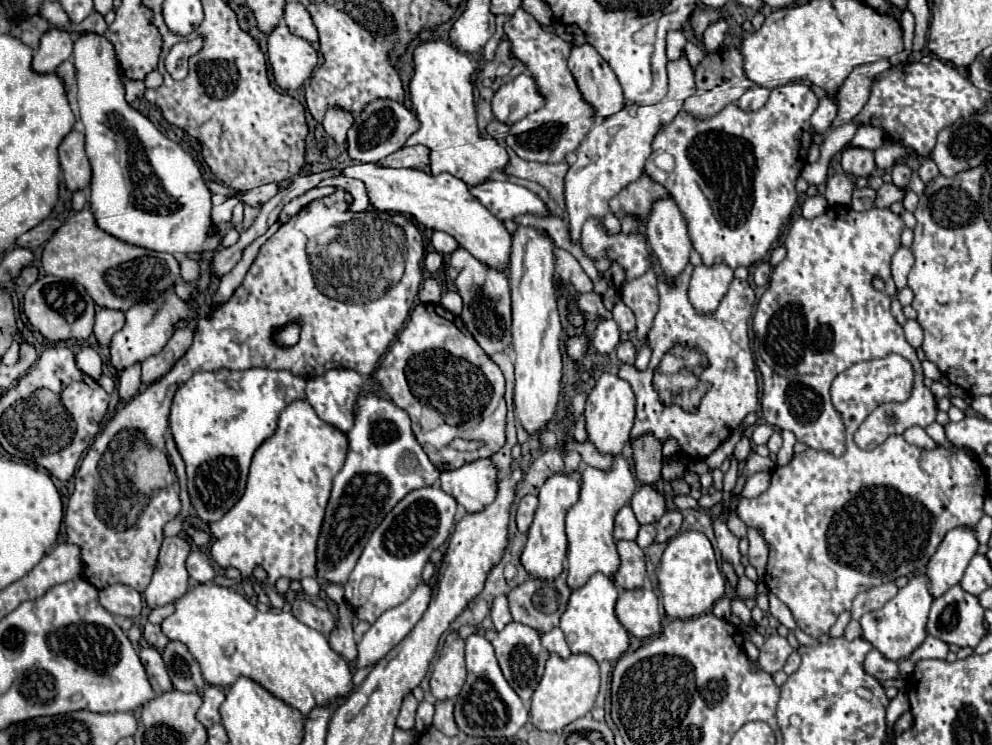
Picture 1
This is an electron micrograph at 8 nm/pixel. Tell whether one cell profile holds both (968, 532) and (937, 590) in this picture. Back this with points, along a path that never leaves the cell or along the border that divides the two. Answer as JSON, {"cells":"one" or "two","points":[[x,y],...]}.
{"cells":"one","points":[[951,557],[944,576],[936,589]]}

